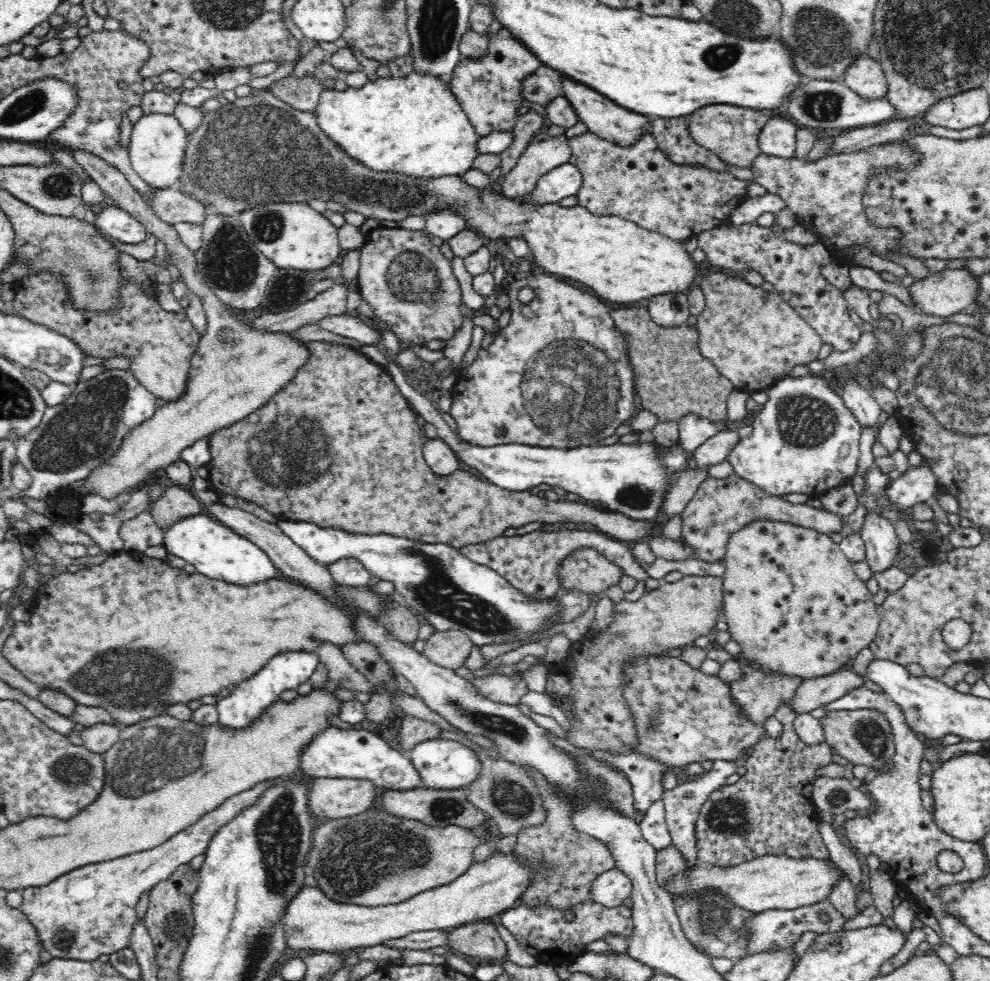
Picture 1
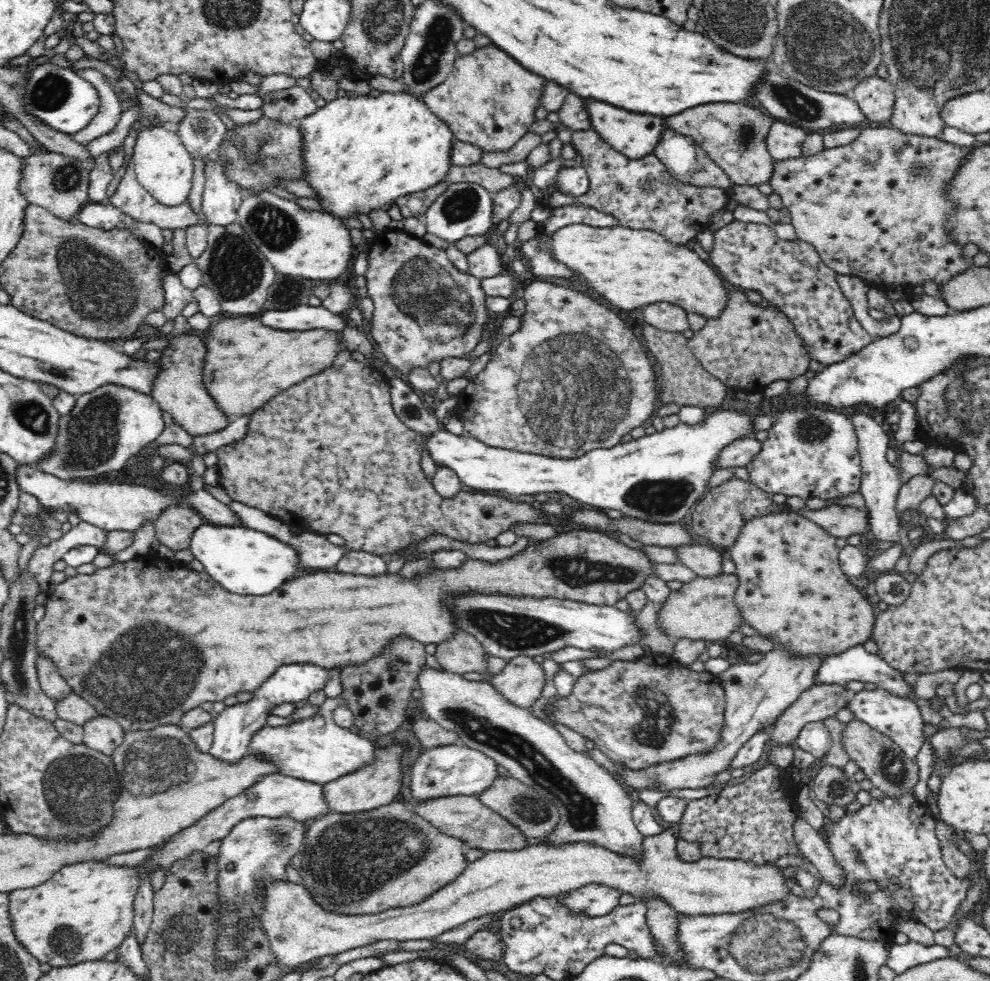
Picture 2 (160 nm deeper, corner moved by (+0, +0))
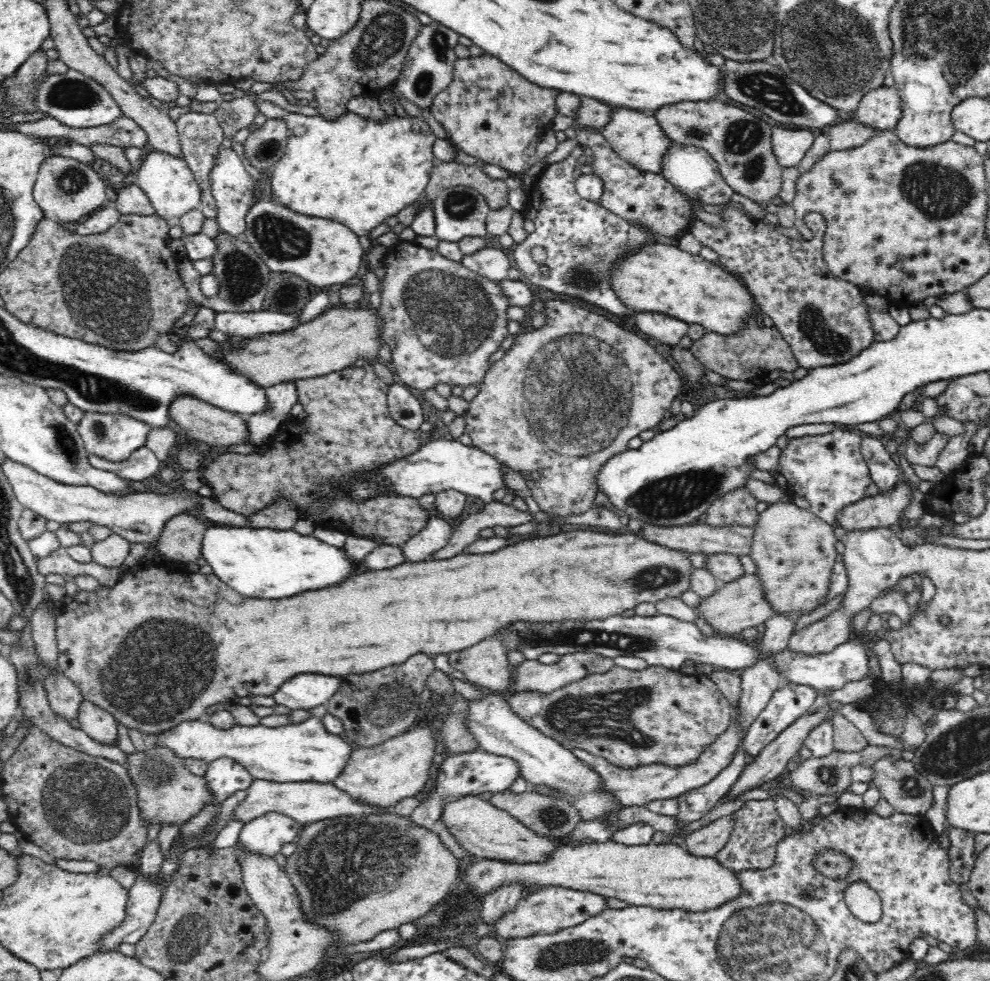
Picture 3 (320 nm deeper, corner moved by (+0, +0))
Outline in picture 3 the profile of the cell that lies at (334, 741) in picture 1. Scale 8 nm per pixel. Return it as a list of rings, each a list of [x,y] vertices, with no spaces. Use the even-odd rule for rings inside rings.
[[[312,716],[295,725],[288,723],[270,728],[236,724],[228,730],[212,726],[204,718],[184,720],[174,728],[154,735],[154,738],[154,746],[172,751],[172,755],[182,762],[200,759],[209,766],[216,759],[232,759],[242,765],[253,779],[279,783],[333,782],[342,774],[353,750],[342,737],[328,732],[322,718]]]

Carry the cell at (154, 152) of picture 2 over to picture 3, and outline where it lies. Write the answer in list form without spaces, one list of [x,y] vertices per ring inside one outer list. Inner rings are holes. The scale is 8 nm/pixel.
[[[160,151],[150,152],[141,163],[137,182],[138,187],[150,199],[155,208],[155,214],[171,224],[178,223],[184,215],[195,208],[201,208],[200,194],[202,190],[185,159],[178,159],[178,157]]]

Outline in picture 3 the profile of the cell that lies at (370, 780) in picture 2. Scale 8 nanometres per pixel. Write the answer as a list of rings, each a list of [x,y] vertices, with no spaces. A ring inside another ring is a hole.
[[[424,724],[372,748],[358,747],[350,752],[342,774],[333,783],[351,798],[366,804],[394,806],[404,798],[424,794],[424,786],[430,780],[430,768],[438,754],[438,743],[430,725]]]

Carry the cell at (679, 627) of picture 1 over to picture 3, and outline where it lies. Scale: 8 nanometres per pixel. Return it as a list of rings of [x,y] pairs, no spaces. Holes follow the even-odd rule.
[[[755,573],[746,574],[742,578],[719,585],[712,596],[701,600],[701,605],[695,611],[698,617],[703,616],[711,624],[717,634],[730,636],[739,635],[742,631],[763,624],[764,621],[776,615],[772,605],[765,598],[765,588]]]

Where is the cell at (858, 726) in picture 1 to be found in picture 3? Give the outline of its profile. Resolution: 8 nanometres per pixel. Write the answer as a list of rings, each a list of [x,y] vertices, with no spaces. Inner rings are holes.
[[[892,756],[884,757],[876,761],[871,768],[873,770],[872,784],[875,784],[879,791],[897,813],[909,815],[922,815],[930,810],[934,805],[934,785],[915,768],[912,761],[900,758],[894,760]]]

